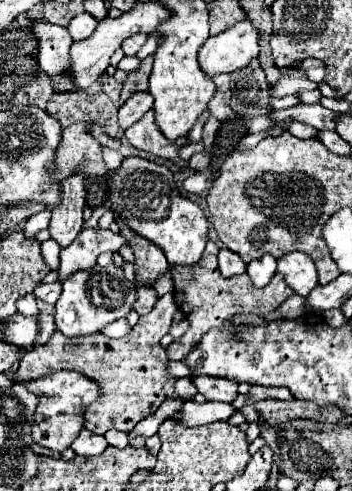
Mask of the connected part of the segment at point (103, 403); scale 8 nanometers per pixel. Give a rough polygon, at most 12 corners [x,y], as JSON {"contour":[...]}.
{"contour":[[158,298],[126,338],[26,348],[24,380],[76,370],[100,382],[86,430],[130,432],[166,398],[160,338],[178,310]]}

